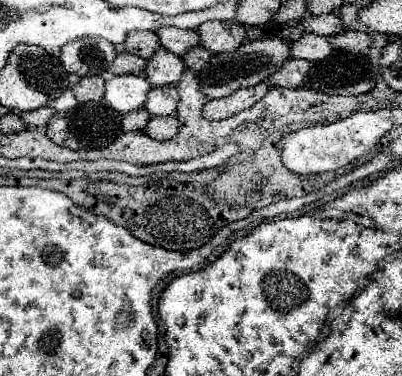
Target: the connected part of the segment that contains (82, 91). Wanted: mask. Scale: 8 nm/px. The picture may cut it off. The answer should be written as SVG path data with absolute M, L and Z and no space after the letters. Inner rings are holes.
M81 77L79 83L73 87L73 93L77 101L101 101L105 93L105 81L103 77Z

